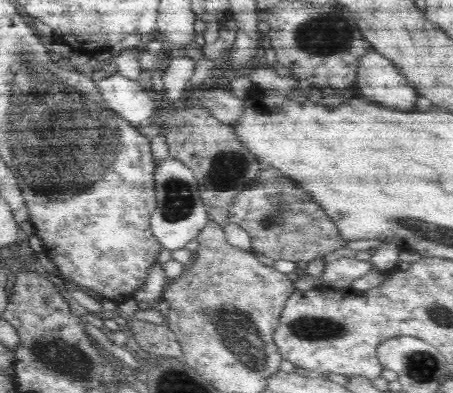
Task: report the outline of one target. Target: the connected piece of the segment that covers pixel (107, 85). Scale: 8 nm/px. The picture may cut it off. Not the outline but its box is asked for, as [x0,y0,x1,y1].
[94,72,157,126]

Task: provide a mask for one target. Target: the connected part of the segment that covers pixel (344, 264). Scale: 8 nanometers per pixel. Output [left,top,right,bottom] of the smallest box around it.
[321,257,373,290]

